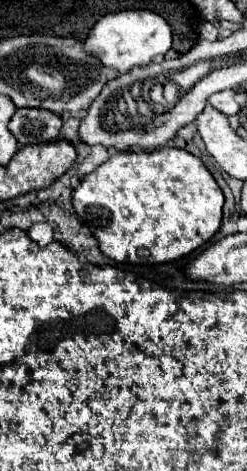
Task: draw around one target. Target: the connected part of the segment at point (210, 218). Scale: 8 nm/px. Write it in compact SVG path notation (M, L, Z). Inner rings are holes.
M159 148L159 150L153 150L153 152L119 152L119 154L111 156L111 158L107 158L95 172L91 172L91 174L87 174L83 178L83 184L79 182L79 186L75 188L75 194L73 194L73 206L75 206L75 210L79 214L79 220L97 238L99 250L107 258L111 258L115 262L127 262L127 264L163 264L163 262L173 262L173 260L179 260L179 258L191 254L193 250L197 250L199 246L203 246L207 240L213 238L213 234L221 226L223 192L217 186L211 172L203 166L203 162L197 156L193 156L193 154L189 154L187 150L181 150L181 148Z

